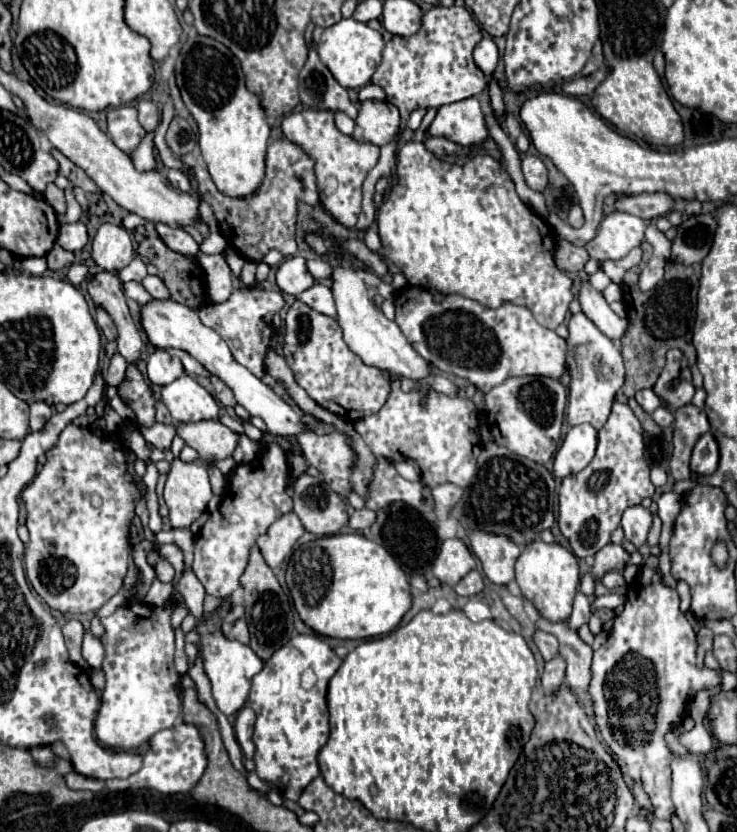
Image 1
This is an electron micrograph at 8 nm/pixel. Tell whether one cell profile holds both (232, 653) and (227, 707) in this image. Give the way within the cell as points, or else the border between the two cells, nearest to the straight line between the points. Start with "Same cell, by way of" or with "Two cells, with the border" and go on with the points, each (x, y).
Same cell, by way of (233, 676), (225, 705)

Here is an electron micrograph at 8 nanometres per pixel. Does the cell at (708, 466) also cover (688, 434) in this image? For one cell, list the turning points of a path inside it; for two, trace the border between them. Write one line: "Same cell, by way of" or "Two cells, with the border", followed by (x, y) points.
Two cells, with the border (692, 472), (690, 460), (695, 445), (698, 443), (698, 440), (701, 438), (701, 435), (710, 432)

